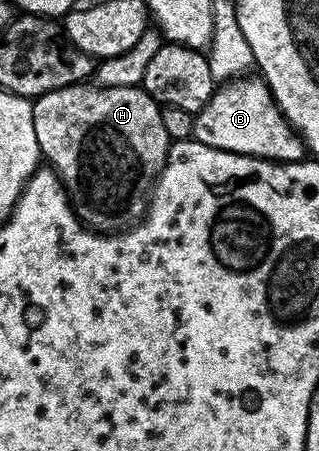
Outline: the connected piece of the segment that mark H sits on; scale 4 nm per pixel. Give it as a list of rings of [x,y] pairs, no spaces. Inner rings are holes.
[[[84,81],[40,95],[31,108],[40,156],[62,181],[80,223],[96,233],[118,233],[140,222],[147,214],[148,196],[173,142],[165,131],[161,104],[142,86],[101,87]]]

